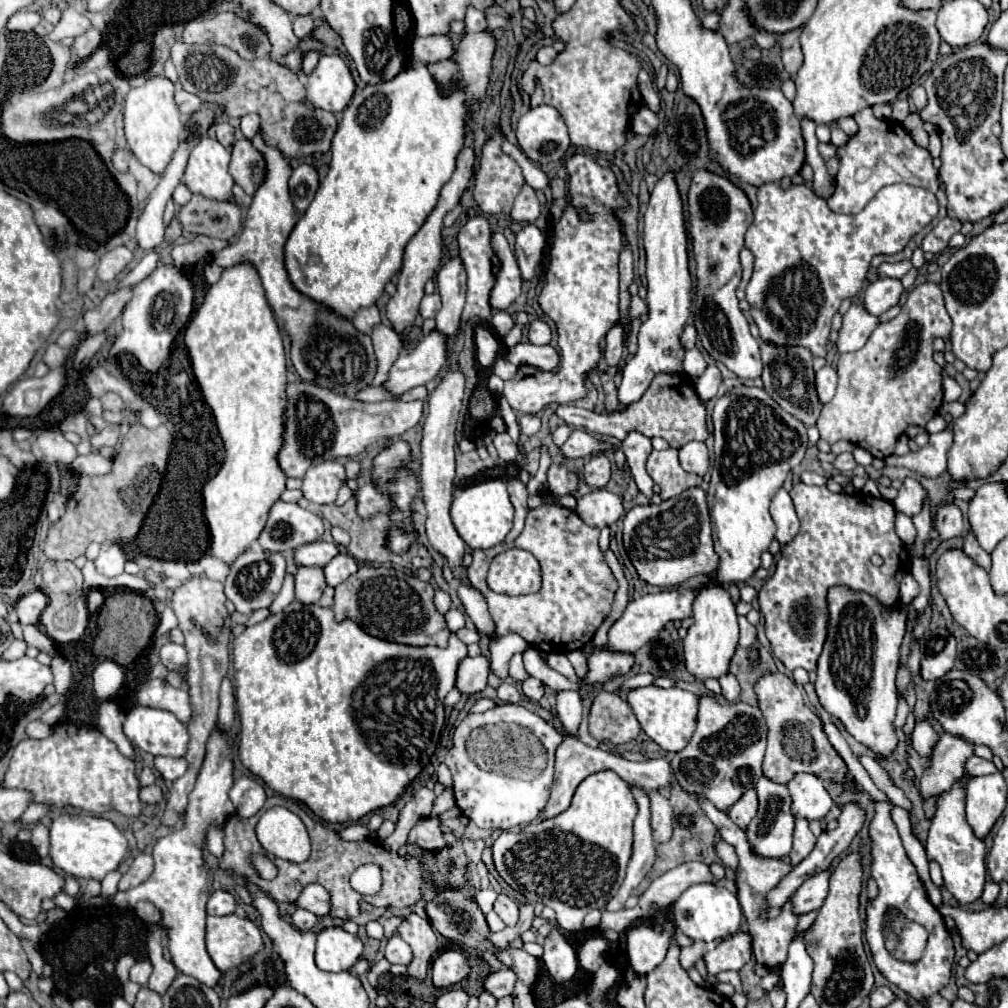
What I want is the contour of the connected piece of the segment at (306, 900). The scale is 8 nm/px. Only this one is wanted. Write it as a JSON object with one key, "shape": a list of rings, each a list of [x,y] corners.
{"shape":[[[314,883],[314,885],[304,887],[300,897],[296,899],[296,905],[302,909],[308,909],[308,911],[314,911],[314,915],[318,915],[318,917],[324,917],[330,913],[332,901],[330,901],[328,891],[322,885]]]}

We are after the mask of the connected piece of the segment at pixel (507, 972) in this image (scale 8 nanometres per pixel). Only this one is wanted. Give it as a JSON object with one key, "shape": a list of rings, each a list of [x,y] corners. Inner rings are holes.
{"shape":[[[506,967],[506,969],[494,971],[494,973],[484,981],[484,989],[486,989],[488,993],[492,993],[496,999],[500,999],[500,997],[512,995],[516,979],[518,979],[516,973]]]}

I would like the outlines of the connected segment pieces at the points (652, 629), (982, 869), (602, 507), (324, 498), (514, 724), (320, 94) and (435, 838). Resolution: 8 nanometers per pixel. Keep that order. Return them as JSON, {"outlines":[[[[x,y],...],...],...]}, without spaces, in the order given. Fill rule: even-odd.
{"outlines":[[[[674,589],[668,593],[650,593],[650,595],[644,595],[640,599],[630,601],[626,611],[622,613],[622,617],[610,627],[608,643],[604,645],[604,649],[618,651],[618,653],[636,653],[644,643],[654,639],[654,635],[658,635],[658,631],[664,629],[664,625],[668,621],[686,619],[686,617],[692,616],[694,595],[696,595],[696,591]]],[[[962,779],[954,781],[954,785],[948,791],[936,795],[936,813],[932,817],[932,825],[926,839],[926,855],[928,861],[936,861],[940,865],[944,887],[962,905],[980,899],[986,881],[986,843],[984,839],[976,837],[976,833],[966,821],[966,785],[962,783]]],[[[594,489],[592,493],[584,495],[578,501],[576,513],[584,523],[604,529],[620,519],[620,515],[624,513],[624,507],[622,507],[622,499],[618,495],[614,495],[606,489]]],[[[336,459],[322,461],[306,471],[302,493],[312,503],[320,505],[334,503],[338,489],[344,485],[344,481],[346,481],[346,471],[340,461]]],[[[496,705],[484,713],[468,713],[454,731],[454,745],[446,753],[444,763],[454,777],[454,795],[460,811],[482,829],[508,831],[516,825],[528,825],[534,821],[550,797],[554,775],[554,751],[564,737],[546,719],[528,711],[522,705]]],[[[340,55],[320,57],[314,71],[306,77],[306,99],[324,111],[344,111],[356,91],[350,67]]],[[[454,807],[454,809],[446,811],[446,813],[440,815],[440,817],[420,819],[420,821],[412,827],[412,831],[410,831],[410,835],[408,835],[408,843],[416,843],[416,845],[420,845],[420,847],[424,847],[424,849],[444,847],[446,843],[444,843],[444,839],[442,839],[440,821],[442,821],[442,819],[448,819],[448,817],[458,817],[458,815],[460,815],[460,811],[458,811],[458,807]]]]}

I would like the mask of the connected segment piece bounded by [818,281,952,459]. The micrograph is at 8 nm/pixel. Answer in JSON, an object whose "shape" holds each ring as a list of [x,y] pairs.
{"shape":[[[922,283],[916,285],[902,307],[902,311],[888,323],[880,323],[874,333],[870,335],[868,343],[854,351],[842,353],[838,357],[838,389],[830,403],[824,405],[818,417],[820,437],[828,443],[836,443],[840,439],[848,439],[850,443],[866,449],[876,459],[886,459],[894,453],[896,439],[910,427],[910,425],[926,425],[942,405],[942,375],[940,367],[932,359],[932,341],[936,337],[950,341],[950,315],[944,307],[944,297],[940,283]]]}

